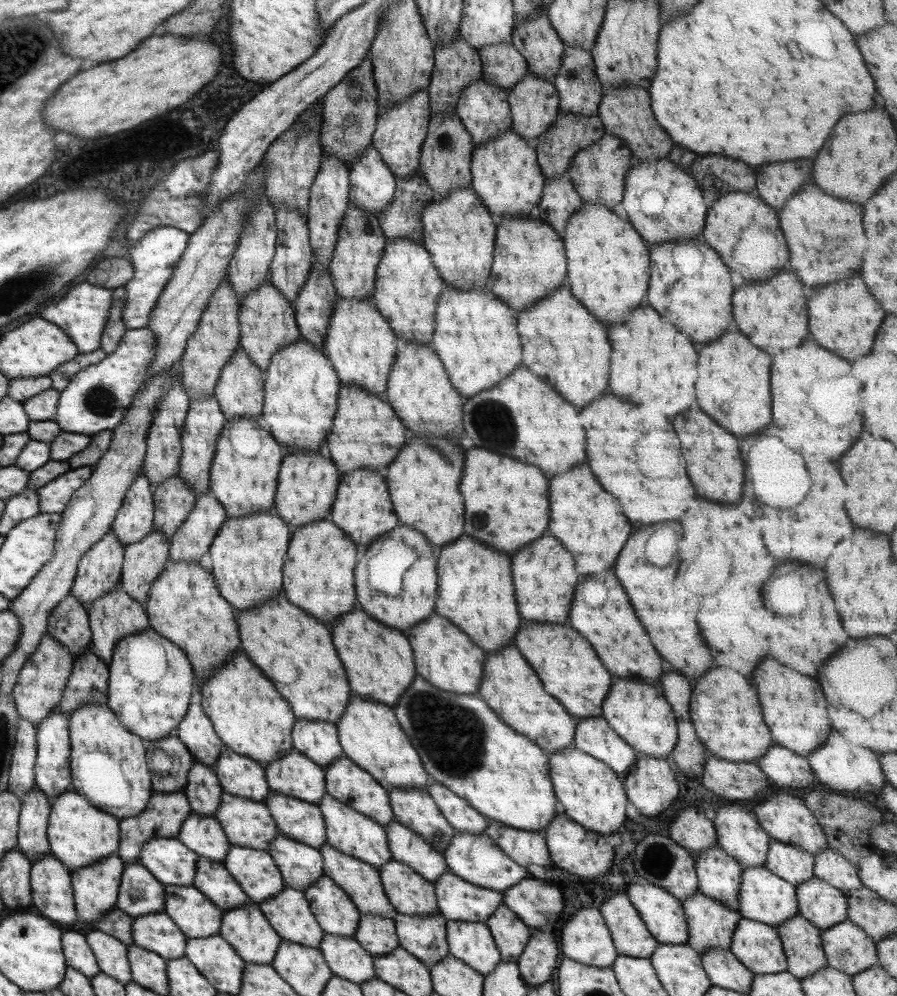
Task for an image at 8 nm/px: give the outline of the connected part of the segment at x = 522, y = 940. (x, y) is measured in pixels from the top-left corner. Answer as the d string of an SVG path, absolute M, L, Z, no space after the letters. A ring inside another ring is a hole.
M503 903L497 905L485 921L501 956L501 961L517 962L519 954L527 945L531 931Z

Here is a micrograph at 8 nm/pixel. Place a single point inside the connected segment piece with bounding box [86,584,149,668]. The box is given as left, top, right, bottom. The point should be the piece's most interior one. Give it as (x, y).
(114, 615)

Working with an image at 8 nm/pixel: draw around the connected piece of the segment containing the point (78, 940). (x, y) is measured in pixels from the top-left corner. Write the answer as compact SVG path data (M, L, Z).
M71 930L61 933L60 945L67 967L84 974L88 979L100 972L94 954L81 933Z

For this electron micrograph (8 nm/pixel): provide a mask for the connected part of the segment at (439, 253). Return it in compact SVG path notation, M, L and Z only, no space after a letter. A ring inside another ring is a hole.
M463 187L433 199L421 211L422 235L419 245L431 257L444 286L468 291L489 285L496 219L493 218L473 189Z

